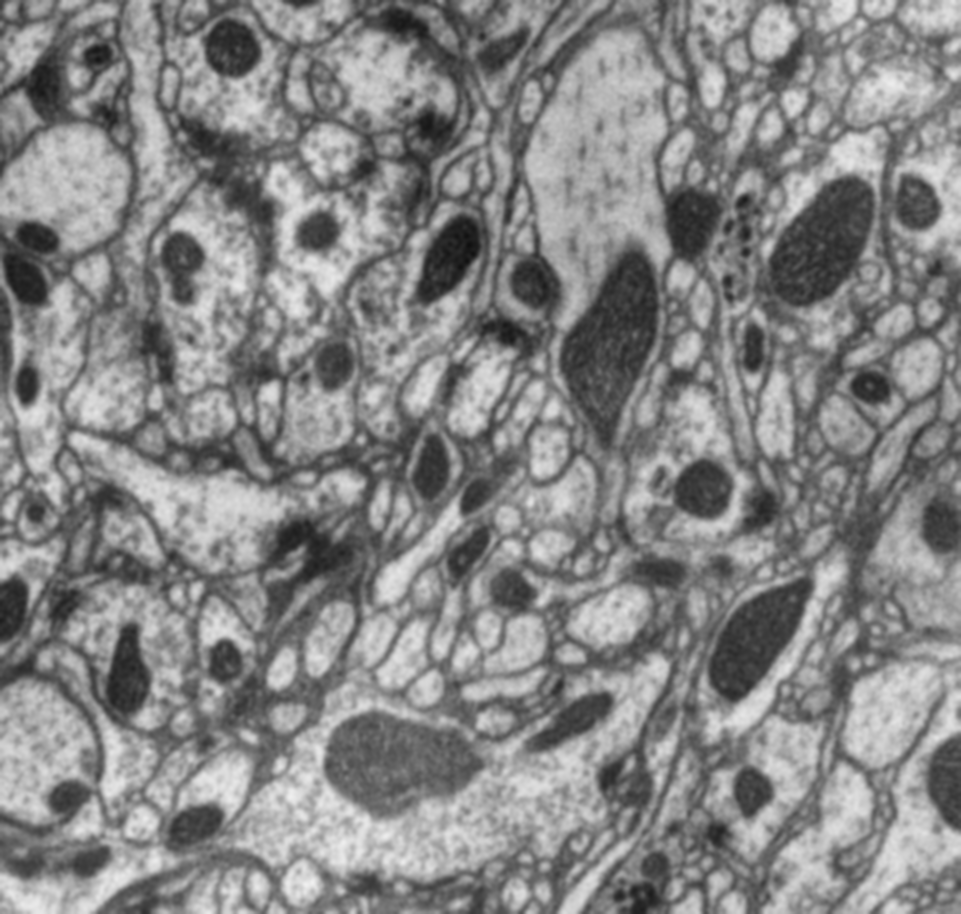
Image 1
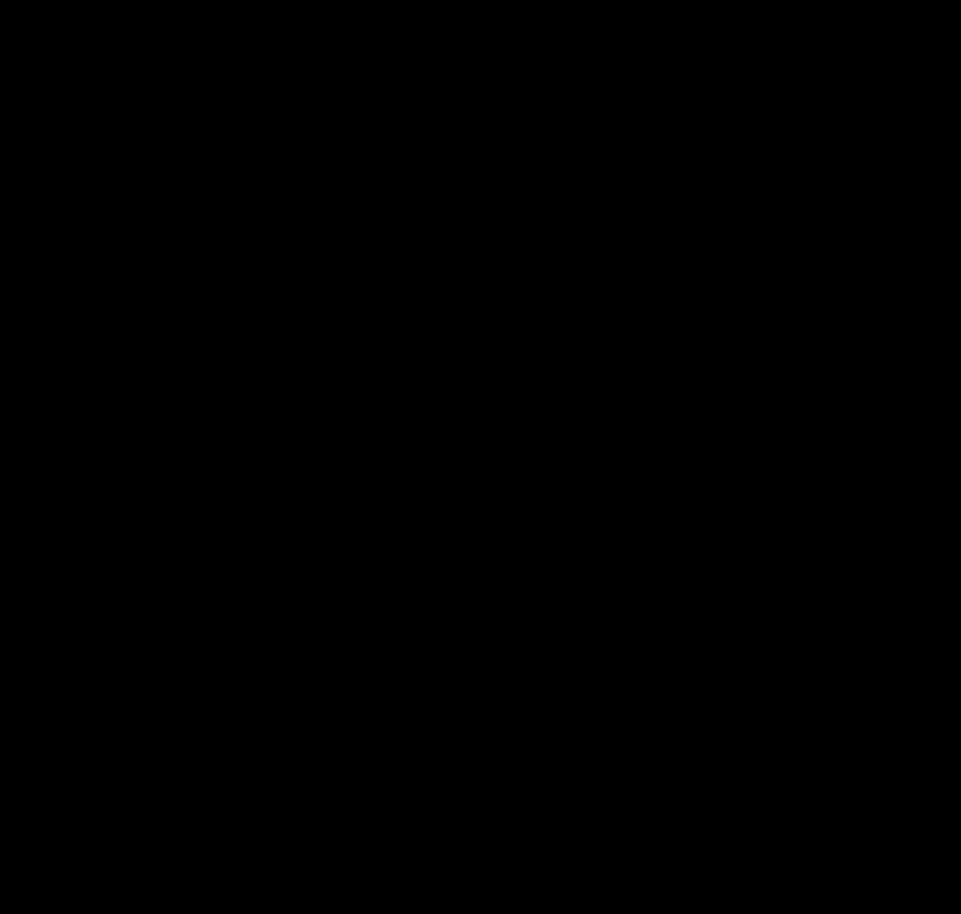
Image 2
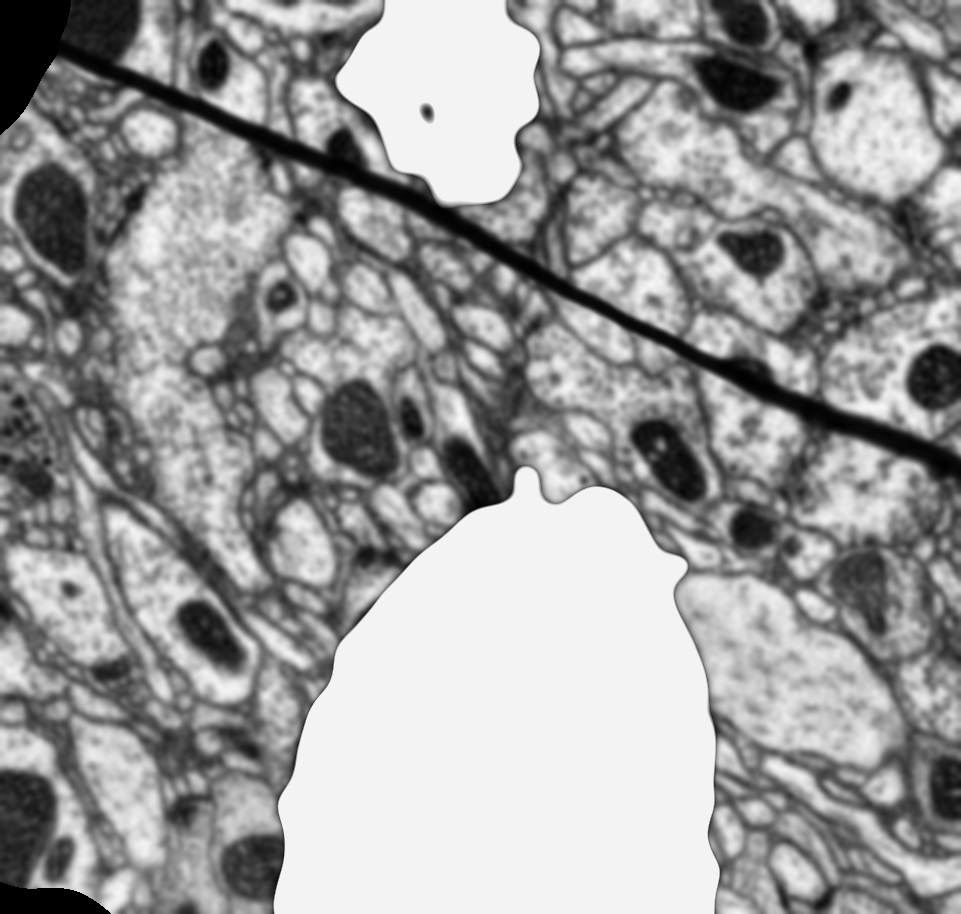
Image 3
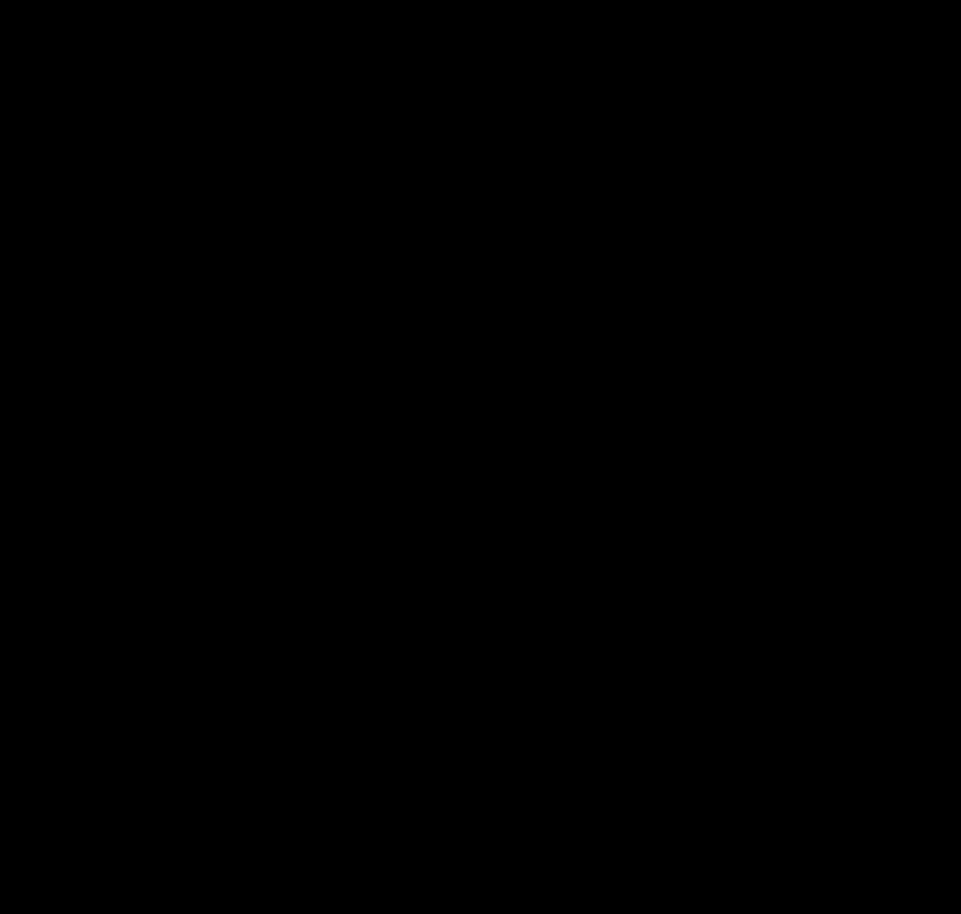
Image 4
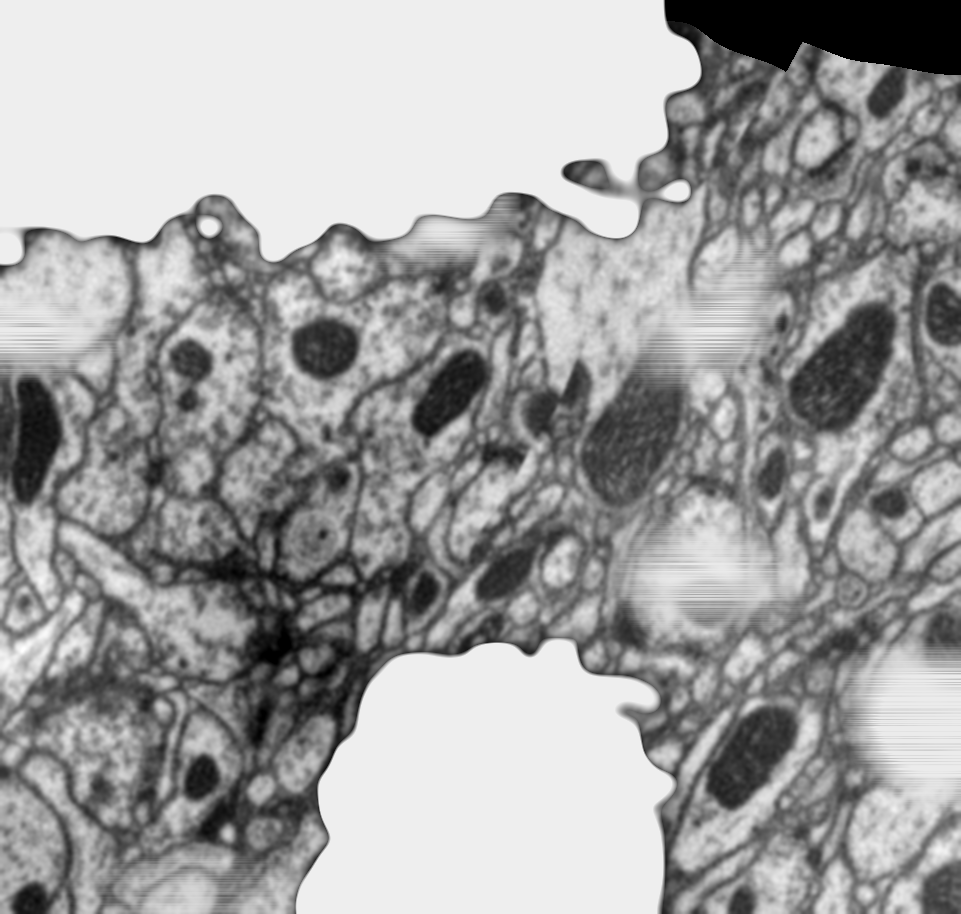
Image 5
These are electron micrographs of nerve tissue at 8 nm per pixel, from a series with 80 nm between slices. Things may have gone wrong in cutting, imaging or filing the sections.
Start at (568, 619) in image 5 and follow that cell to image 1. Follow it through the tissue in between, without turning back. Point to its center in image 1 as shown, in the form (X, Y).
(545, 550)

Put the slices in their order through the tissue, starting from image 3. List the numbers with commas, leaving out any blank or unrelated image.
3, 5, 1

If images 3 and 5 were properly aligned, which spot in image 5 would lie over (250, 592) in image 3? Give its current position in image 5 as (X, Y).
(692, 737)

